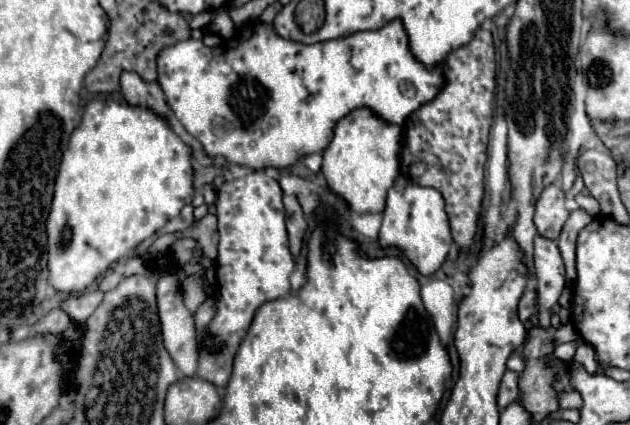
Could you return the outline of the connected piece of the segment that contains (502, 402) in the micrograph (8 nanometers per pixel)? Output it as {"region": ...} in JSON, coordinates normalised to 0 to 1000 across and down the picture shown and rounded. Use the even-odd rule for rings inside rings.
{"region":[[[803,871],[797,899],[794,899],[794,922],[790,922],[790,955],[803,960],[810,946],[816,946],[825,932],[822,918],[822,880],[813,871]]]}

